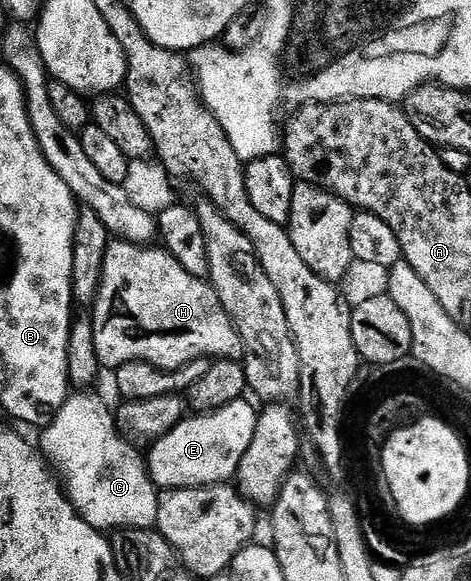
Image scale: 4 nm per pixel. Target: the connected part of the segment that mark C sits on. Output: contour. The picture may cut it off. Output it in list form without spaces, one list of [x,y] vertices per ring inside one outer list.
[[[77,389],[59,408],[52,412],[49,428],[41,435],[40,450],[46,460],[55,468],[65,494],[73,503],[73,508],[89,522],[92,527],[129,527],[128,529],[156,528],[158,484],[149,478],[147,463],[137,456],[137,451],[124,439],[111,407],[96,393],[89,389]]]

